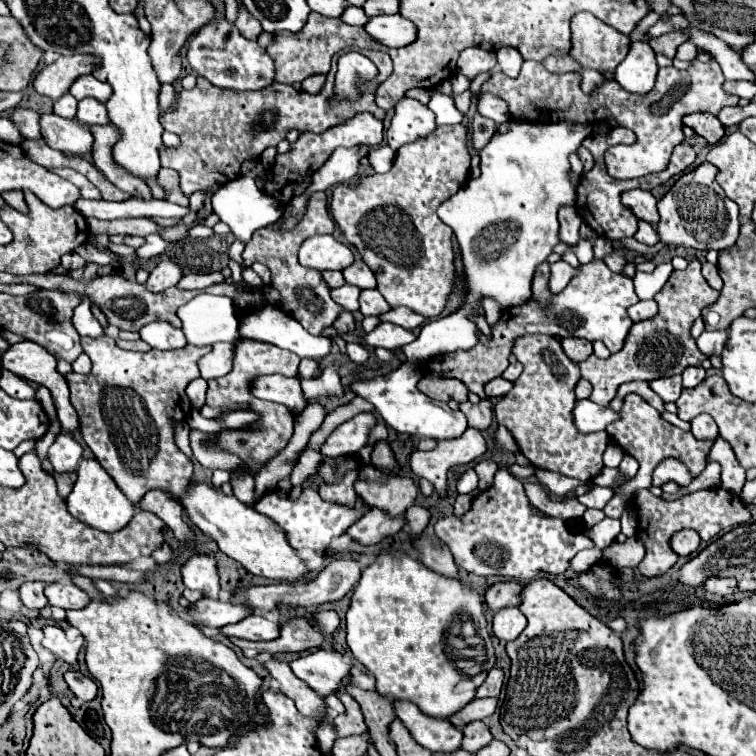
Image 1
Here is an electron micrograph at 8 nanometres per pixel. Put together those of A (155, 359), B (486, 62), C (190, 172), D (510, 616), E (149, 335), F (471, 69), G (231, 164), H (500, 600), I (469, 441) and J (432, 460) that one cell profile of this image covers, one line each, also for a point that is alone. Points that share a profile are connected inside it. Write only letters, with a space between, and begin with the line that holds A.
A
B F
C G
D
E
H
I J

